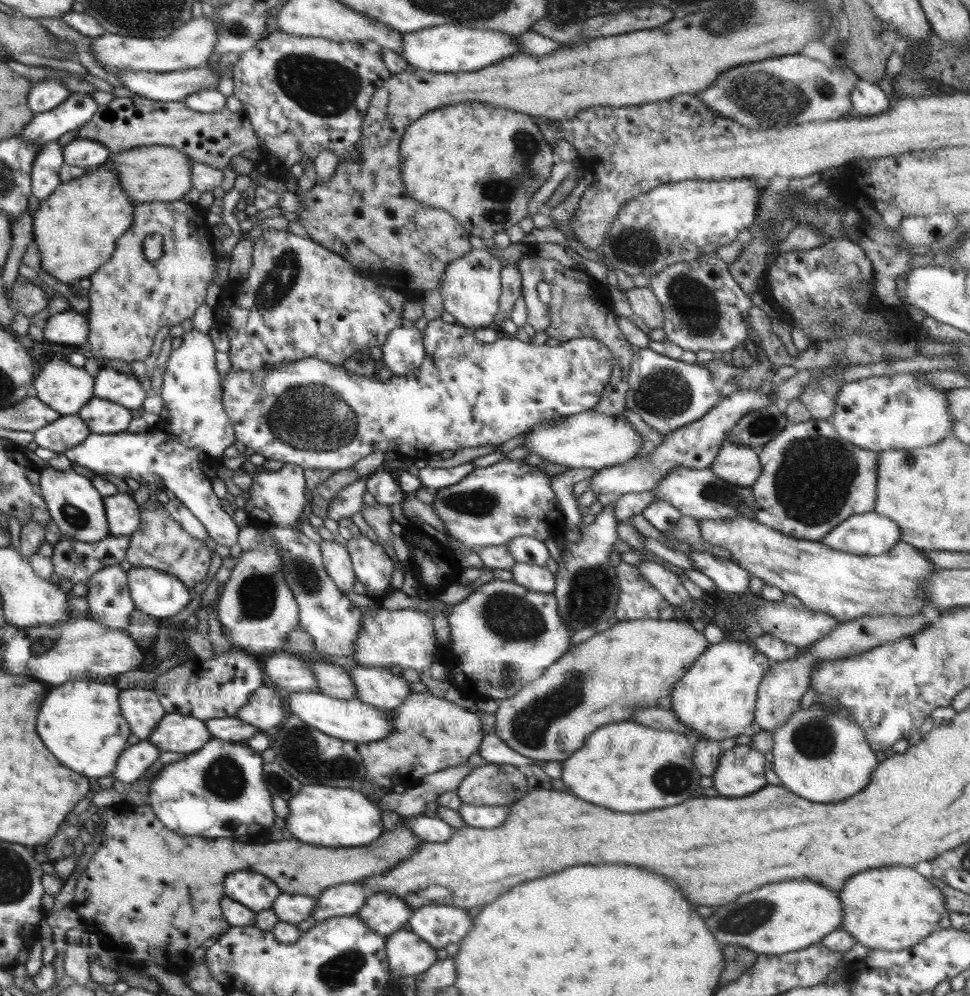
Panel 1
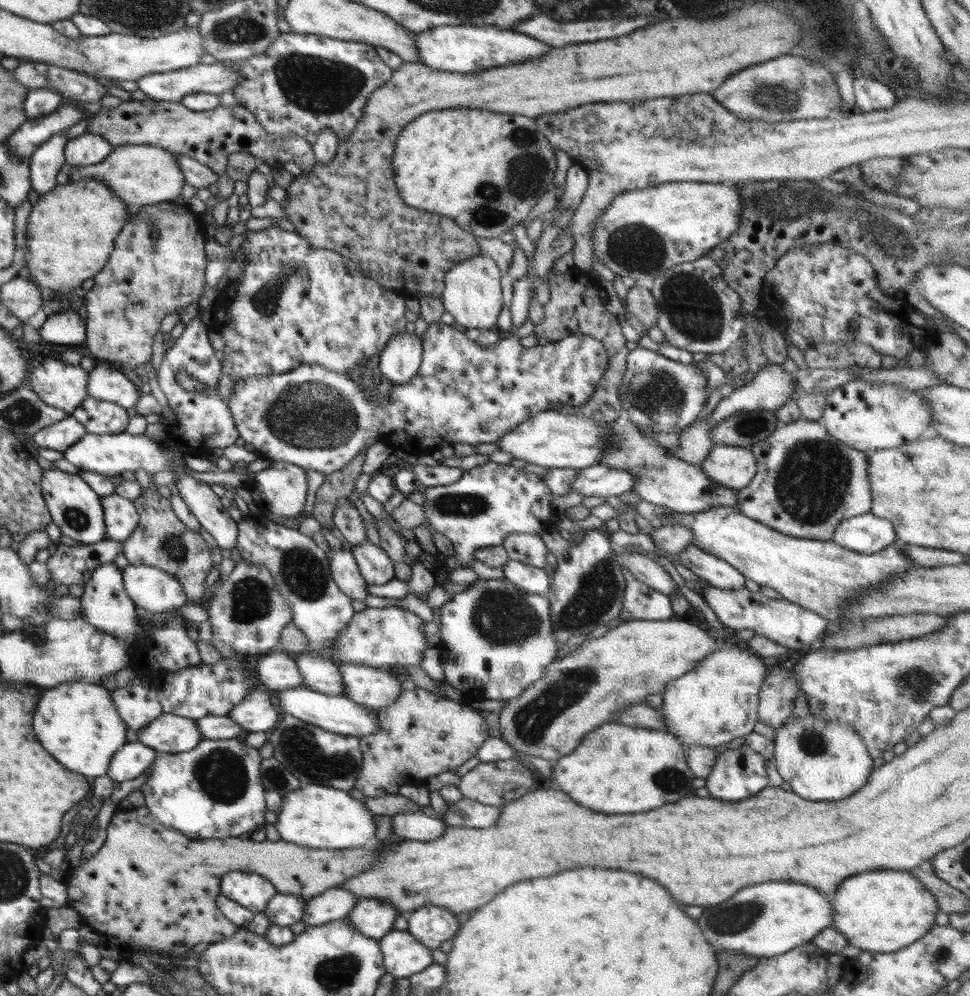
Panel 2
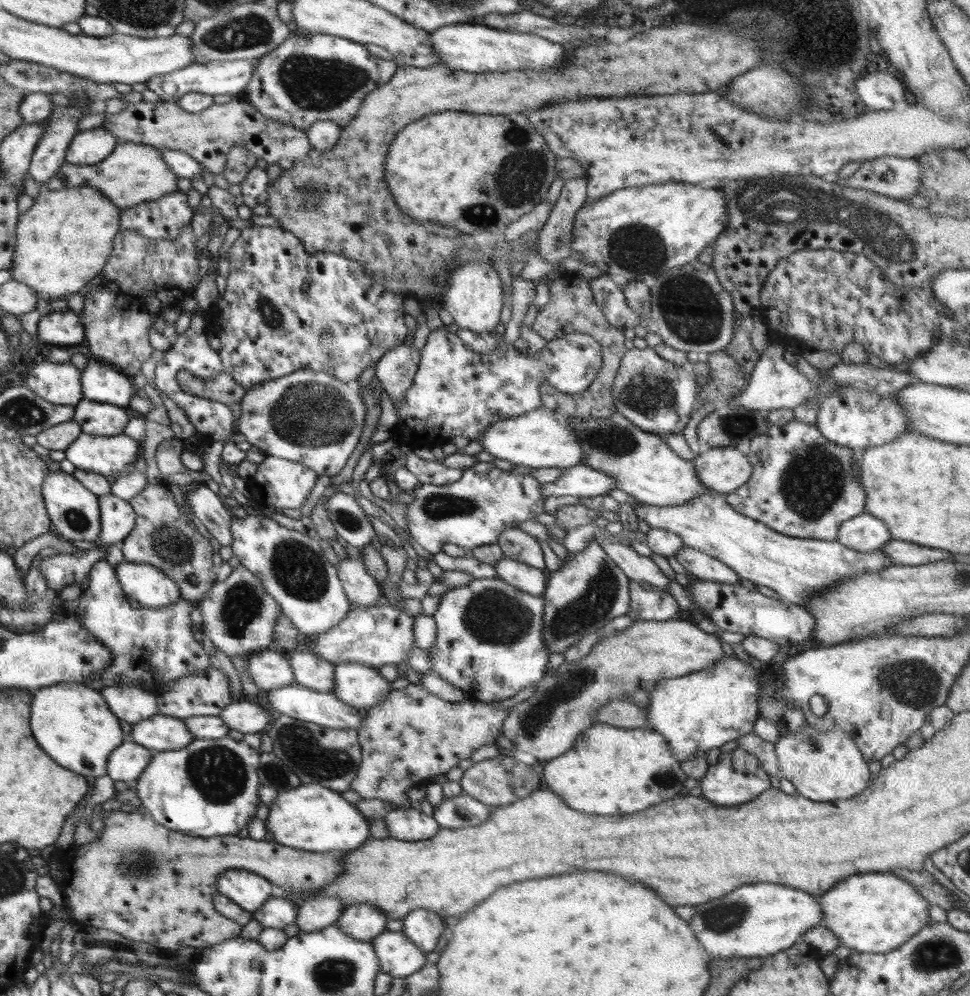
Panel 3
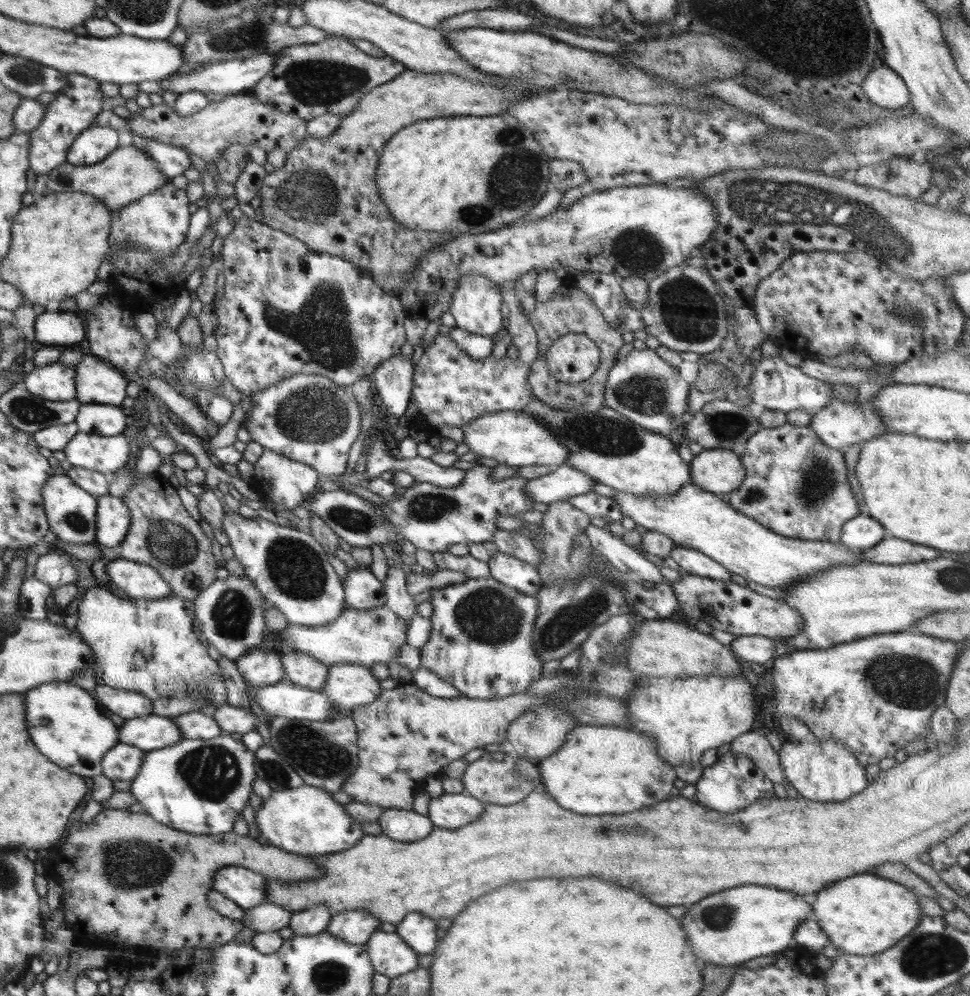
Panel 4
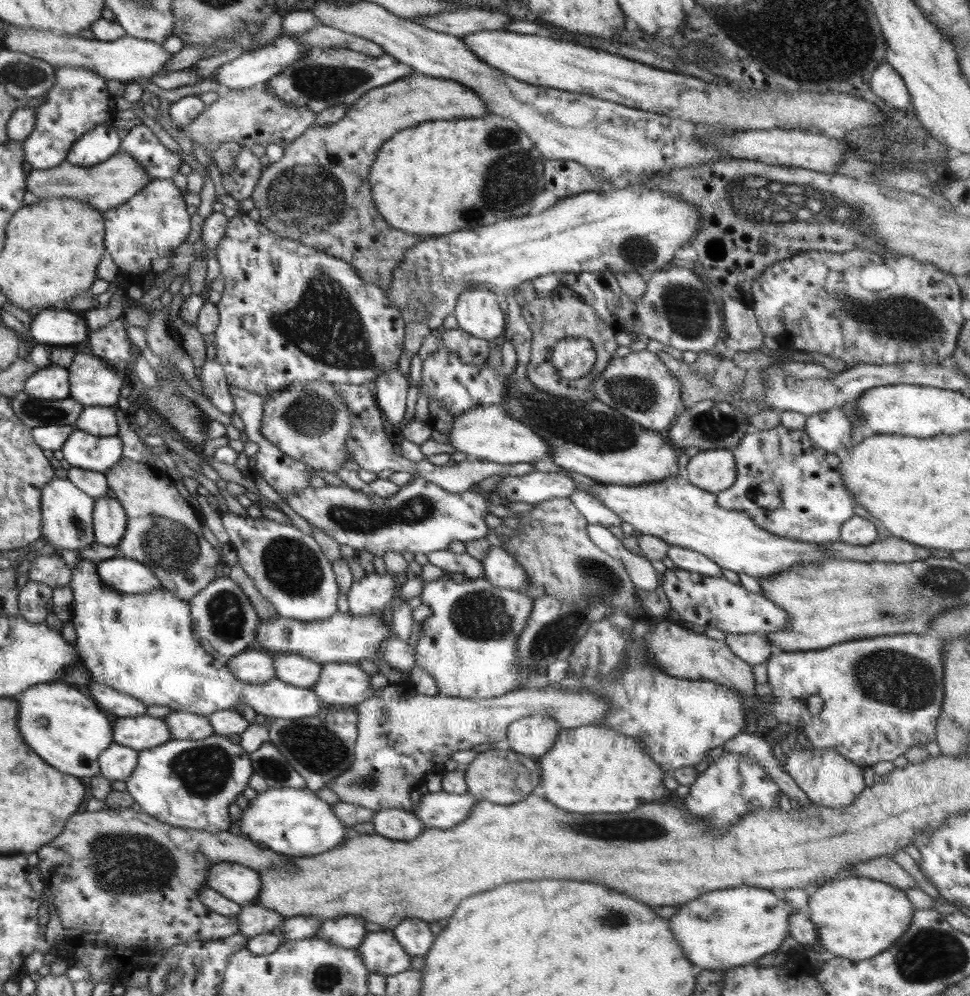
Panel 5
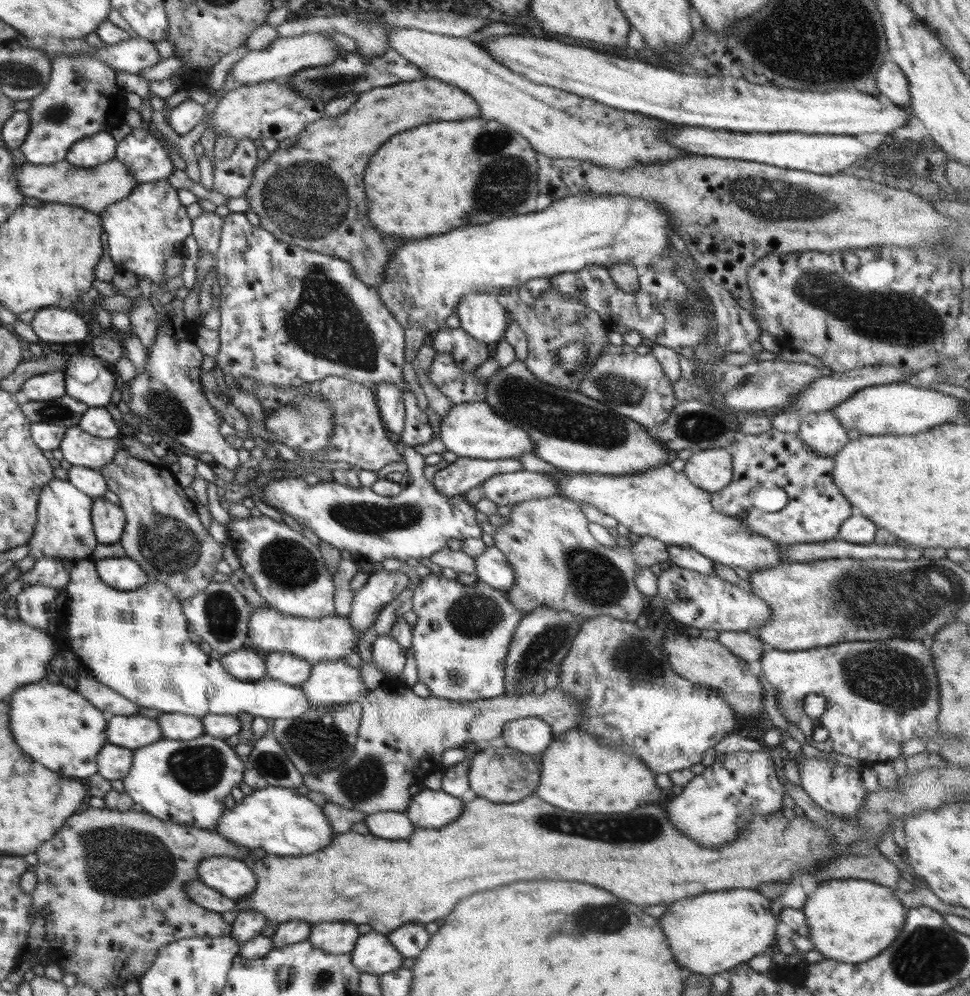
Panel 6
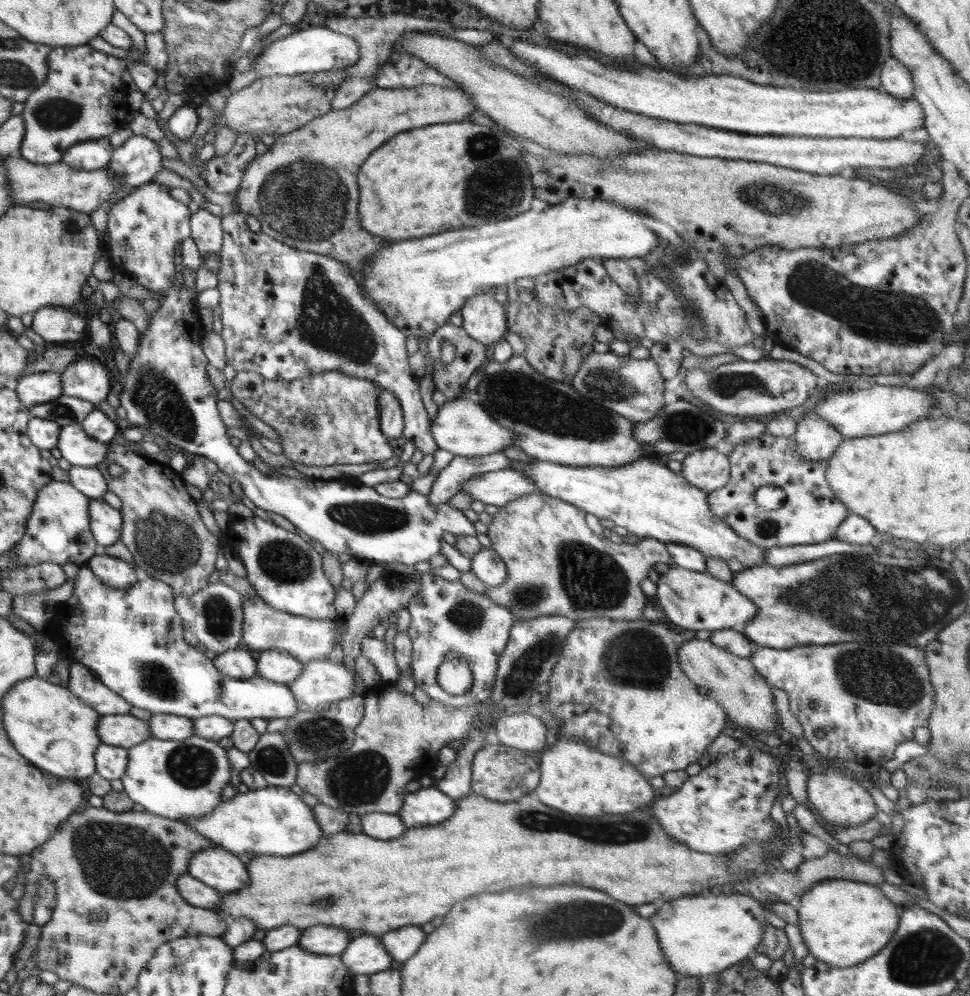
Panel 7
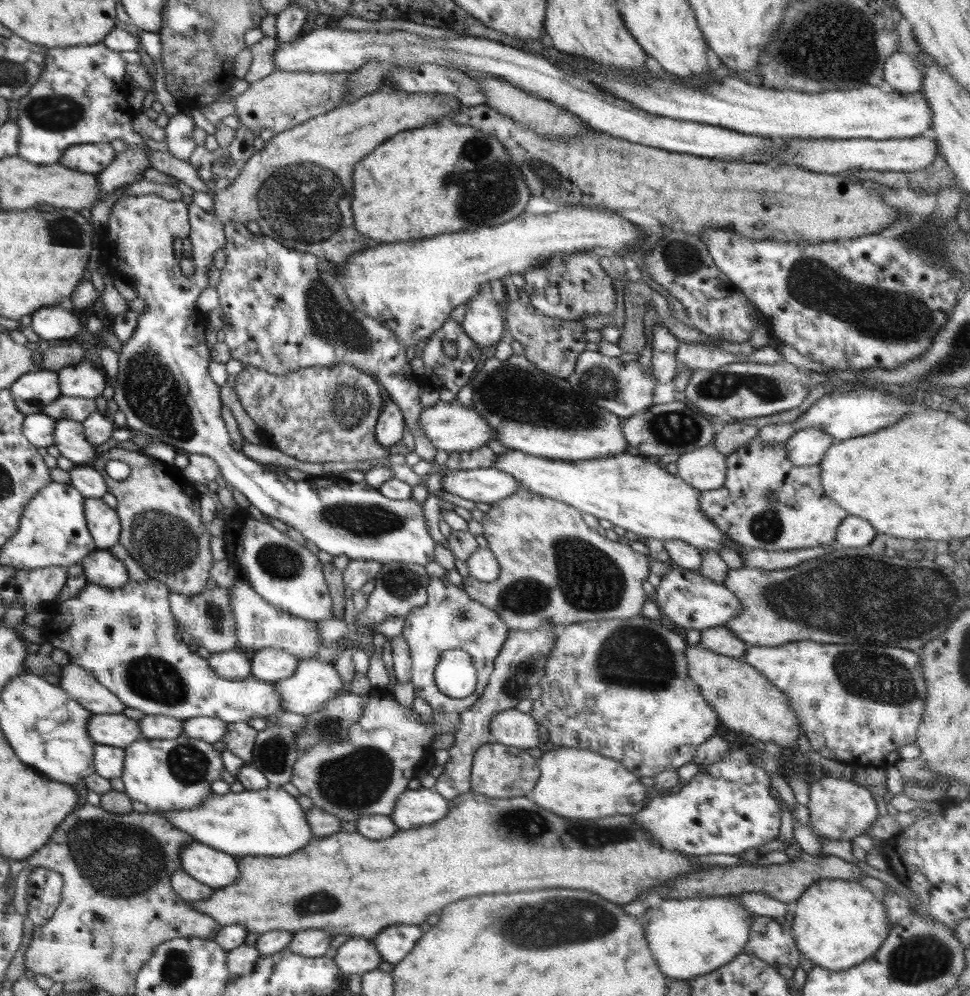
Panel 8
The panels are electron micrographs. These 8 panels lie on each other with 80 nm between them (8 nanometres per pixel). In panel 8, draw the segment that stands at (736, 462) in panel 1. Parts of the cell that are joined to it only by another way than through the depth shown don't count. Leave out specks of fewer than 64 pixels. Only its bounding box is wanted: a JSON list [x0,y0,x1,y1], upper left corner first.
[677,446,726,491]

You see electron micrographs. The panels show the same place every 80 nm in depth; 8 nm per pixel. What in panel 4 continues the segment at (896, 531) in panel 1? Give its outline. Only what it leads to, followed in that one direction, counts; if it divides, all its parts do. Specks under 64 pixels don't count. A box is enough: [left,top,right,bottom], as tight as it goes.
[840,513,888,549]

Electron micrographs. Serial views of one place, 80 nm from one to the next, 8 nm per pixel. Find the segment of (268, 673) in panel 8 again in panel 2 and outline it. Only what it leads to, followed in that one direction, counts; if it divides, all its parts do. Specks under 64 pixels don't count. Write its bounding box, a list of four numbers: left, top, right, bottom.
[294,652,343,695]

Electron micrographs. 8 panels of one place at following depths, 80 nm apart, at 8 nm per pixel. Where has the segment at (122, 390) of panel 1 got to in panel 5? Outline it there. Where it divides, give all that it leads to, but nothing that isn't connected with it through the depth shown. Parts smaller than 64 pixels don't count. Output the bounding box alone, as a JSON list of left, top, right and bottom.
[69,354,127,406]

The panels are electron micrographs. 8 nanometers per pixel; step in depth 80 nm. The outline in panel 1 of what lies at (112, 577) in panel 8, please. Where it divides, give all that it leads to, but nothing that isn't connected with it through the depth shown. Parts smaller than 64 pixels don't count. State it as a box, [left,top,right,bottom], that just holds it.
[129,567,194,620]

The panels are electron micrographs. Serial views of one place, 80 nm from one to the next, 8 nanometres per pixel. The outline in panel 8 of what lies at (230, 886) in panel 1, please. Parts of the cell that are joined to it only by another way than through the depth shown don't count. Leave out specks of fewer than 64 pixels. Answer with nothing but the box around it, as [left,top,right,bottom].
[180,841,239,888]

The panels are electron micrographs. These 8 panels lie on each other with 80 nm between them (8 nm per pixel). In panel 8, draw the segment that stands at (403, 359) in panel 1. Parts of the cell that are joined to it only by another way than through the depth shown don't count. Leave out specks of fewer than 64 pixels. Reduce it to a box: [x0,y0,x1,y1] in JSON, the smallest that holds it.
[375,400,405,449]

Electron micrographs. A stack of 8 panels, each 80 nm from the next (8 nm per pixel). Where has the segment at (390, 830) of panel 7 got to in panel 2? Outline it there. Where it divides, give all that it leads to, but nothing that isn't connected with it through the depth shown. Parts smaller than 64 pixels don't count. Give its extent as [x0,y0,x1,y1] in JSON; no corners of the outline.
[391,810,447,842]

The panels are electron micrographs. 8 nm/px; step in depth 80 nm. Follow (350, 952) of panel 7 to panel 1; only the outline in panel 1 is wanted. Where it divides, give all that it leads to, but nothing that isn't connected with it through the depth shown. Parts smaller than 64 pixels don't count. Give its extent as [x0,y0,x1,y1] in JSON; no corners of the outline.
[386,928,438,978]

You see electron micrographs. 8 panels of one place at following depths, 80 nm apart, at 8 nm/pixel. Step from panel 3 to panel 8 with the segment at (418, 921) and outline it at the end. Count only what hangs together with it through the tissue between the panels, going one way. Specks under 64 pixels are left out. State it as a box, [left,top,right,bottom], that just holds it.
[372,925,423,965]

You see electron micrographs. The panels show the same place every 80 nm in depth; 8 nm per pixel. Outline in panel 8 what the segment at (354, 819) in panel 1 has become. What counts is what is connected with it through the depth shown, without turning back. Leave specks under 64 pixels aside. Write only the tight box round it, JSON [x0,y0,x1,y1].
[156,786,314,857]

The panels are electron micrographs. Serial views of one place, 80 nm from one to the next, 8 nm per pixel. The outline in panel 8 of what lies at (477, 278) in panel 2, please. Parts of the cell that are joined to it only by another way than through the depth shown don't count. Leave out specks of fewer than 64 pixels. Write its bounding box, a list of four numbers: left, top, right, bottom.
[462,293,505,345]

